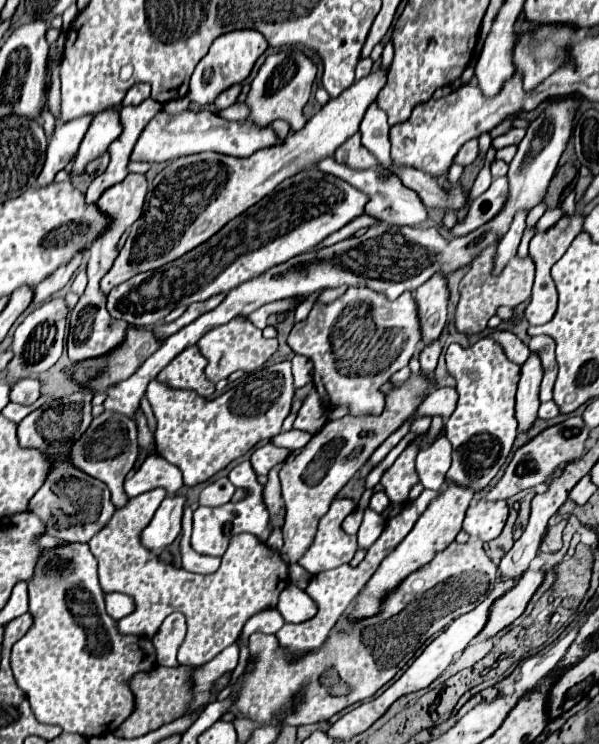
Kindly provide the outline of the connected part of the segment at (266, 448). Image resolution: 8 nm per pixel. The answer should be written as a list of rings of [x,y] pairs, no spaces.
[[[267,443],[259,449],[255,449],[255,453],[251,455],[251,463],[258,476],[267,475],[271,471],[271,467],[285,461],[285,457],[287,457],[287,449],[279,449],[279,447]]]

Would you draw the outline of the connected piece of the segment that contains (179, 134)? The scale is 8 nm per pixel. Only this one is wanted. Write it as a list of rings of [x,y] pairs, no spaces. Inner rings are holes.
[[[161,109],[143,129],[133,149],[131,161],[149,161],[149,163],[173,161],[175,157],[203,153],[203,151],[215,151],[215,153],[233,155],[233,157],[249,157],[257,149],[263,149],[275,143],[279,143],[279,139],[275,137],[271,127],[257,127],[257,125],[251,125],[249,121],[245,123],[225,121],[223,117],[211,113],[209,109],[201,109],[201,111],[185,109],[185,113],[177,113],[177,115],[165,113]]]

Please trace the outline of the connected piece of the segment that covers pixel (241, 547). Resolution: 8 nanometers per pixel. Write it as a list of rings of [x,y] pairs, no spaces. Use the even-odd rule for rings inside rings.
[[[155,487],[137,497],[129,497],[121,509],[115,509],[109,525],[91,539],[91,551],[99,559],[99,581],[103,593],[119,591],[135,601],[135,611],[117,621],[119,631],[123,635],[149,639],[159,629],[161,619],[177,609],[187,617],[187,637],[179,647],[177,661],[181,665],[201,667],[237,641],[245,621],[255,611],[277,605],[277,597],[287,585],[288,565],[281,561],[277,551],[269,549],[249,533],[230,539],[221,567],[211,575],[189,573],[159,561],[155,553],[141,545],[139,535],[165,495],[167,491],[163,487]],[[213,621],[223,621],[223,627],[215,629]]]

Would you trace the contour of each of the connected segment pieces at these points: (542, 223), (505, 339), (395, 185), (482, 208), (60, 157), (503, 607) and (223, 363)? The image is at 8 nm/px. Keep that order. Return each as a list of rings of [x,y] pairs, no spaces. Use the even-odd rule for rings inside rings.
[[[549,209],[549,211],[545,211],[545,215],[535,225],[535,233],[541,233],[541,231],[549,229],[553,223],[557,223],[557,219],[561,219],[561,215],[563,215],[561,209]]]
[[[505,329],[505,331],[491,331],[489,337],[495,339],[495,341],[501,345],[501,349],[505,351],[505,355],[507,355],[513,363],[523,365],[525,359],[529,357],[529,347],[527,347],[515,333],[511,333],[511,331],[507,331],[507,329]]]
[[[325,157],[317,169],[321,169],[323,173],[341,177],[343,181],[351,183],[355,189],[361,189],[361,193],[369,193],[369,205],[365,205],[365,213],[371,215],[377,221],[389,223],[389,225],[419,225],[423,221],[429,219],[429,213],[425,209],[425,205],[421,205],[421,199],[417,197],[417,193],[413,193],[413,189],[405,189],[405,185],[401,185],[401,181],[397,181],[395,175],[389,175],[387,179],[379,179],[375,169],[365,169],[365,171],[355,171],[349,169],[341,163],[337,163],[333,157]]]
[[[507,177],[493,179],[491,187],[483,195],[471,201],[469,213],[451,227],[451,235],[455,237],[467,235],[469,231],[475,231],[477,227],[481,227],[501,211],[505,199],[507,199]]]
[[[85,115],[85,117],[73,119],[73,121],[67,121],[67,123],[61,123],[55,127],[55,133],[49,139],[47,159],[45,159],[43,171],[37,179],[39,187],[51,185],[57,171],[63,169],[75,157],[91,121],[93,121],[93,115]]]
[[[525,571],[521,581],[505,597],[493,601],[493,609],[489,611],[489,621],[485,623],[485,629],[477,635],[479,639],[491,639],[501,629],[509,627],[527,607],[531,595],[537,591],[537,587],[543,581],[543,571]]]
[[[235,317],[233,321],[219,325],[219,327],[211,329],[209,333],[205,333],[197,341],[197,347],[209,359],[207,379],[217,383],[221,379],[227,379],[231,373],[235,373],[239,369],[241,371],[261,369],[265,365],[265,361],[277,351],[277,339],[265,339],[263,333],[259,329],[255,329],[255,325],[249,325],[247,317]]]

